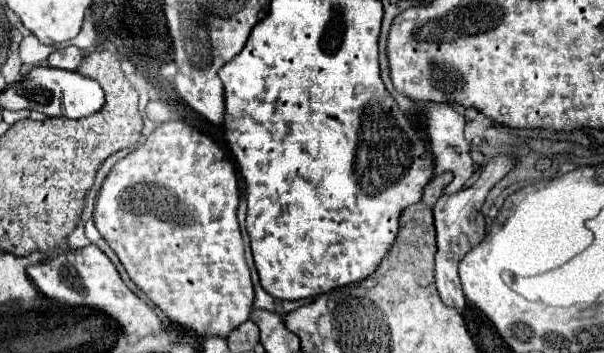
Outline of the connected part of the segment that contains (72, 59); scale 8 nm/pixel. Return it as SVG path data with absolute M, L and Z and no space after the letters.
M66 46L66 48L60 48L60 50L54 50L50 56L48 56L48 64L52 68L60 68L60 70L76 70L78 64L82 62L84 54L80 48L76 46Z

